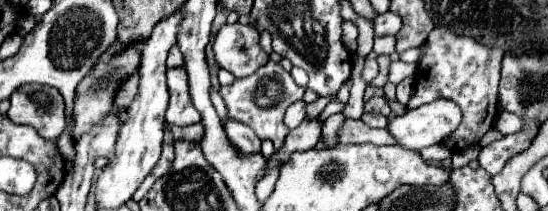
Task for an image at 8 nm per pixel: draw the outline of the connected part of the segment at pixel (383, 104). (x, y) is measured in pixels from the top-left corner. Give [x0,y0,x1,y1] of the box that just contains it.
[365,97,391,117]

